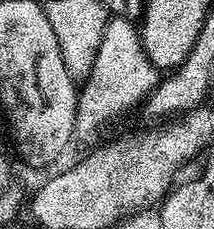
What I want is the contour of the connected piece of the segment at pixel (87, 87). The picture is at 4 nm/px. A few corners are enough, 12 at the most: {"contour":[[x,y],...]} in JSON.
{"contour":[[108,17],[72,141],[146,101],[160,69],[130,18]]}

